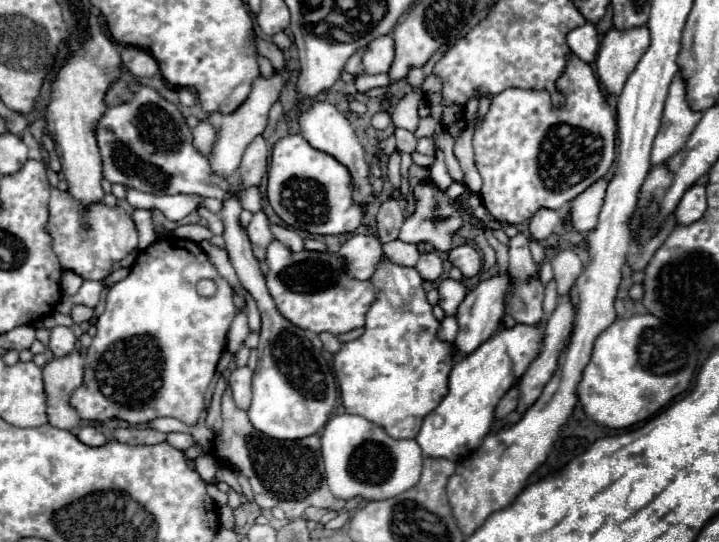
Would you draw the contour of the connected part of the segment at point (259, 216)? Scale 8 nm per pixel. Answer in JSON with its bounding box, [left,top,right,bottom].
[246,210,274,260]

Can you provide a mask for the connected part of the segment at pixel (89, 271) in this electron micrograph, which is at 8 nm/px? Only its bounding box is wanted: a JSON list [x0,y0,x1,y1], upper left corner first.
[46,188,138,280]

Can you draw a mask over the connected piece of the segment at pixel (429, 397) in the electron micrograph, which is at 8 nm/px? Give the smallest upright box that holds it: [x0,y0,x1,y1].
[334,260,454,438]

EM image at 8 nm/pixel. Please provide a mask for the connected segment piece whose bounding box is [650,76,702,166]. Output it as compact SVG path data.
M676 76L672 86L670 86L668 98L666 98L666 106L664 106L658 136L654 138L650 164L652 166L664 164L674 154L678 154L684 148L688 136L692 134L692 130L694 130L694 126L698 124L700 118L702 118L702 114L694 112L686 102L686 84L684 84L684 80L680 76Z

